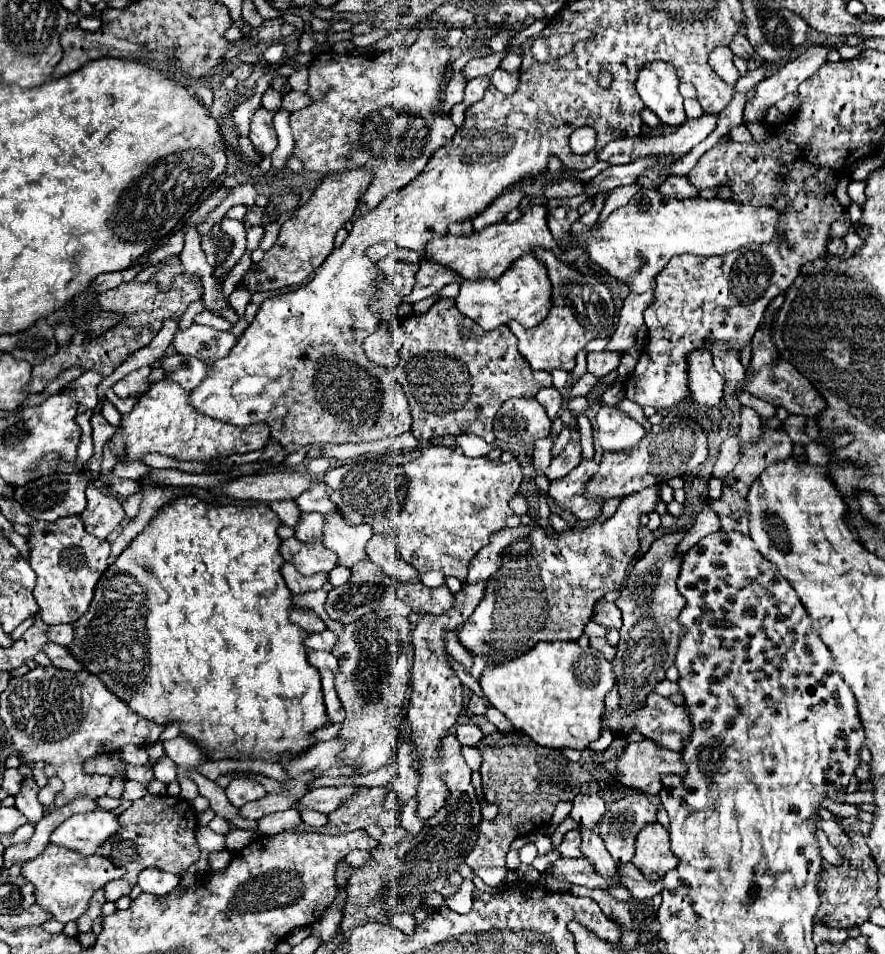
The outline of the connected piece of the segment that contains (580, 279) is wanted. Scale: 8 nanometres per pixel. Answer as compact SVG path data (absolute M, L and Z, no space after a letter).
M535 246L531 250L539 262L547 266L549 280L553 284L553 294L551 294L551 310L547 318L537 324L535 328L525 330L517 322L509 322L509 330L517 336L519 340L519 352L521 356L531 364L533 370L567 370L571 372L575 368L575 356L581 348L587 346L589 340L593 338L607 338L613 332L613 320L615 320L615 306L611 300L611 292L607 290L605 284L601 284L595 276L583 274L571 266L565 266L557 260L557 256L551 250L545 250L541 246Z

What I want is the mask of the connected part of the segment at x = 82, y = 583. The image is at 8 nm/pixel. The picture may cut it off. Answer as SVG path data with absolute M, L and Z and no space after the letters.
M63 516L63 518L57 518L55 522L35 520L29 524L29 530L31 530L27 536L27 544L31 546L29 562L37 574L37 586L33 590L33 596L41 608L39 618L45 624L71 624L89 608L95 584L101 578L101 574L105 572L105 568L109 566L107 558L111 554L111 546L107 540L99 540L99 538L87 534L79 516Z

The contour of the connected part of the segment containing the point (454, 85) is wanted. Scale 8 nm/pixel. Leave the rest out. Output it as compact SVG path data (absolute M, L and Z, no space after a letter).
M455 72L455 74L451 76L447 88L445 88L445 98L443 98L443 102L441 102L441 108L447 110L447 114L451 112L451 108L453 108L455 104L459 104L459 102L463 100L463 96L465 96L463 90L465 90L465 74L463 74L463 72Z

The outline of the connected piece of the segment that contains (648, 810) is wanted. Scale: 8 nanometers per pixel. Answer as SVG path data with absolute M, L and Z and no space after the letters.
M631 792L607 806L599 824L599 834L617 864L631 862L635 854L635 836L643 826L657 822L655 814L657 806L639 792Z

